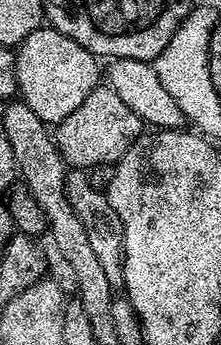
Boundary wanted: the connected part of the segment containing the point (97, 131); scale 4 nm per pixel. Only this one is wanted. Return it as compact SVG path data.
M107 84L95 87L78 108L58 123L53 137L66 165L71 168L106 166L119 161L144 133L145 123Z

